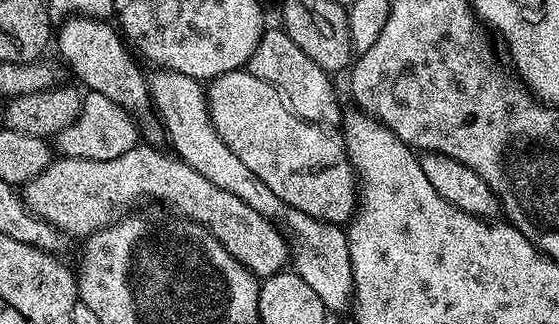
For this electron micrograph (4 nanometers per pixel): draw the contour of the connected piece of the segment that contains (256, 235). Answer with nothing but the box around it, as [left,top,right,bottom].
[21,143,288,279]

